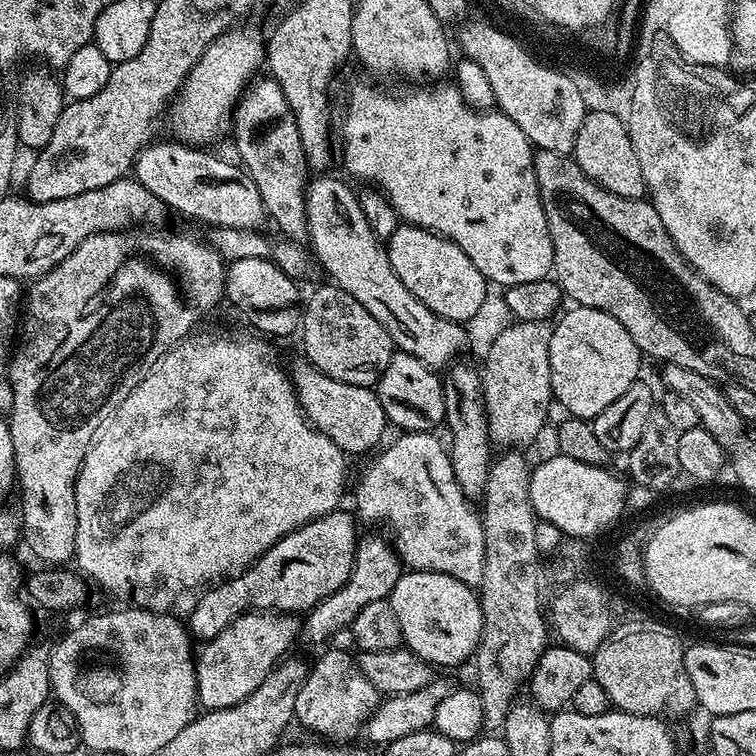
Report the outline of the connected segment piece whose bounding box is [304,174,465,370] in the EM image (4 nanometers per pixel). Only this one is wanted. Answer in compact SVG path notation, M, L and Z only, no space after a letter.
M316 174L308 181L308 189L304 192L306 200L306 222L308 223L308 240L310 241L310 251L318 261L319 267L328 271L327 279L336 287L346 290L350 298L358 298L382 326L390 334L393 345L399 351L410 354L418 358L427 367L433 370L444 370L457 359L456 356L464 348L464 328L463 323L455 320L447 320L430 310L394 274L394 266L390 266L388 249L381 240L376 237L374 230L370 230L370 222L366 222L366 214L362 214L359 195L351 192L346 185L334 177L332 174Z

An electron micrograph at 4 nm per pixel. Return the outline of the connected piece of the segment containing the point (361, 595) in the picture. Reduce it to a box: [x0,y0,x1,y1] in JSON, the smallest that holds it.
[302,535,402,644]

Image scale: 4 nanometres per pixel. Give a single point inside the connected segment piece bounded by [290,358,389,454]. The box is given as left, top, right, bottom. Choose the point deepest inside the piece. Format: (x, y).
(352, 417)

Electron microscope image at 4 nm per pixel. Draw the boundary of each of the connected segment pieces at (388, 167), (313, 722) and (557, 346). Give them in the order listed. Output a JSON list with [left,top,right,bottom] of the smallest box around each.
[[338,82,554,286],[295,648,382,742],[550,306,642,422]]

